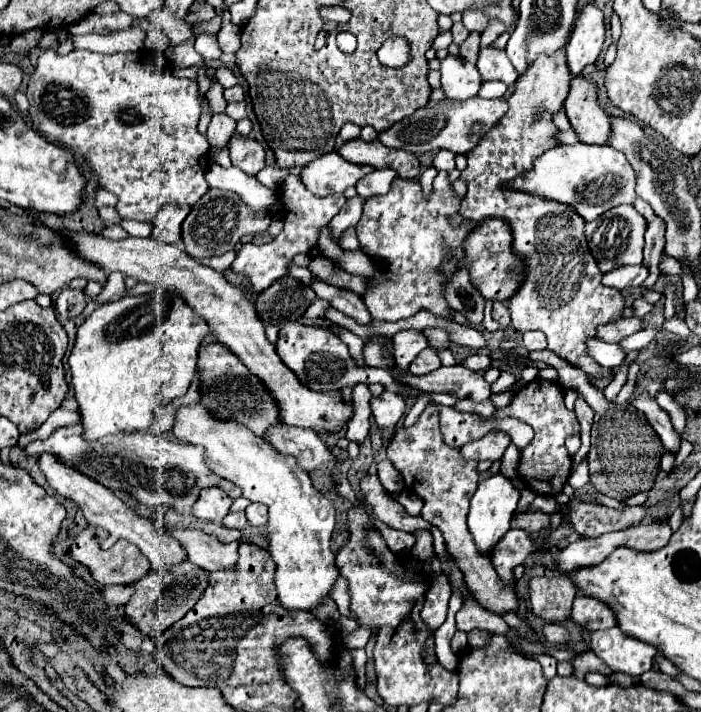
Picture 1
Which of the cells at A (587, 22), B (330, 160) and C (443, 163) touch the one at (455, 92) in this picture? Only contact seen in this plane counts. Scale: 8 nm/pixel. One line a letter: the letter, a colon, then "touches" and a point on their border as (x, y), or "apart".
A: apart
B: apart
C: apart

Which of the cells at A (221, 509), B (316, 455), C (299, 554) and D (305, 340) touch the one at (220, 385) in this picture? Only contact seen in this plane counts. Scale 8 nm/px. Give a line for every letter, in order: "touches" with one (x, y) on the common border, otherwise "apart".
A: apart
B: touches (270, 427)
C: touches (231, 421)
D: apart

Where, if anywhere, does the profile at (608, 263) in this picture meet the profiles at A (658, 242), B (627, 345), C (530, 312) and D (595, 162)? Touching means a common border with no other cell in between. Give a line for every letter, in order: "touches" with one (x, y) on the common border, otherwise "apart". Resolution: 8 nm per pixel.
A: touches (646, 229)
B: apart
C: touches (590, 250)
D: touches (609, 210)

